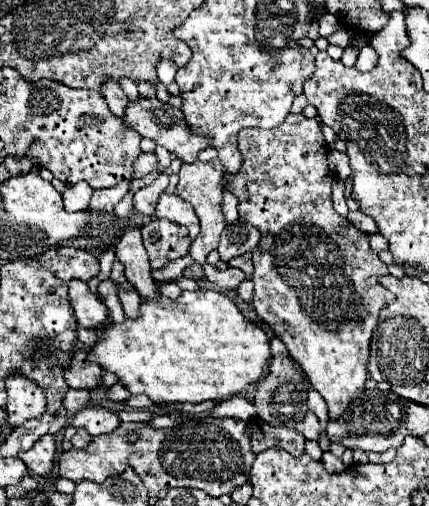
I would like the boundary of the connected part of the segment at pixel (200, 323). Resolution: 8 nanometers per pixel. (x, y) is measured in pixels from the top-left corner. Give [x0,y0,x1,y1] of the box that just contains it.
[91,290,271,404]

